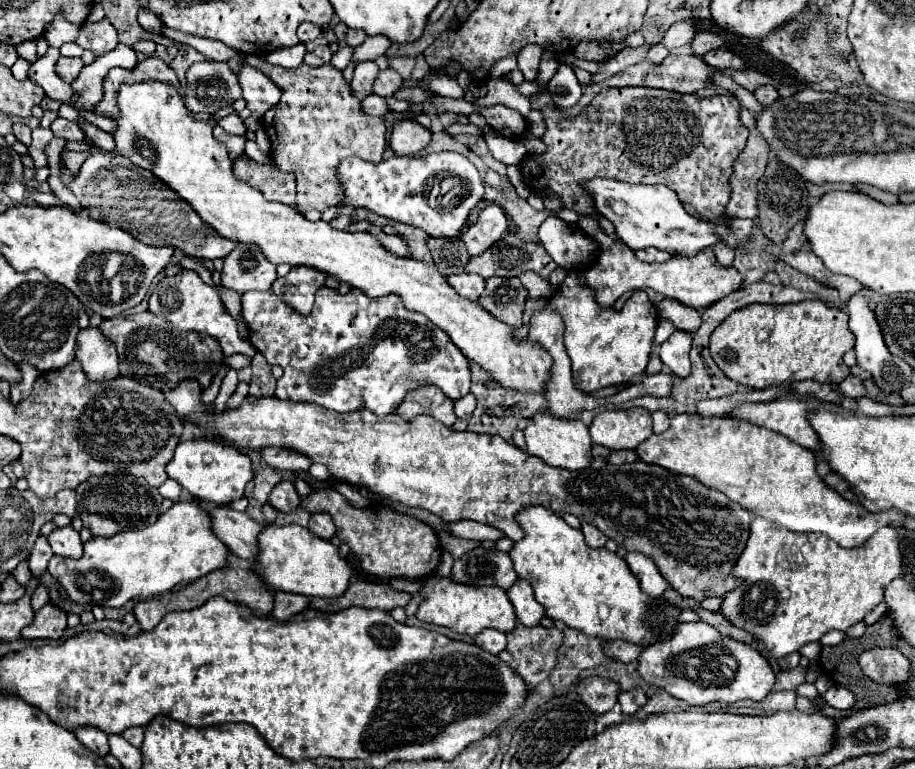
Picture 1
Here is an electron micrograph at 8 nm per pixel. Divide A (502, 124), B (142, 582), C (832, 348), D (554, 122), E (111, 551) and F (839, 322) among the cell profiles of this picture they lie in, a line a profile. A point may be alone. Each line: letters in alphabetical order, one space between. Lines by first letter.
A
B E
C F
D

